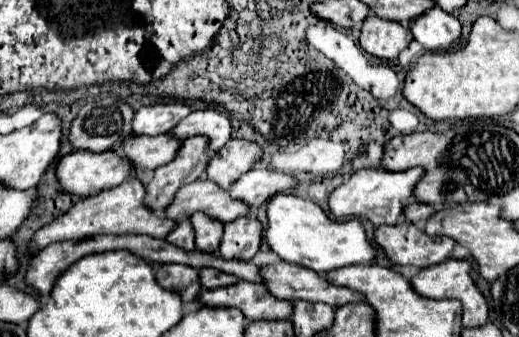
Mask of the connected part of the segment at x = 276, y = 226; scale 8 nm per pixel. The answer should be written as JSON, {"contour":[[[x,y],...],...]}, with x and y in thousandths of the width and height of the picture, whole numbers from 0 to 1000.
{"contour":[[[536,573],[520,591],[513,715],[520,739],[536,751],[551,780],[593,792],[613,816],[628,816],[632,804],[686,780],[717,780],[724,763],[724,739],[705,703],[694,650],[644,656],[620,626],[617,608],[563,573]]]}

